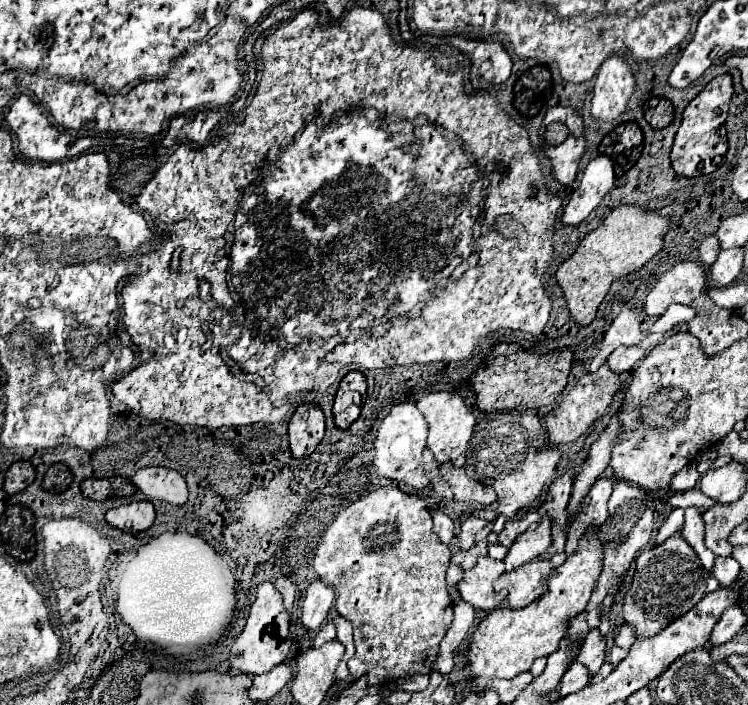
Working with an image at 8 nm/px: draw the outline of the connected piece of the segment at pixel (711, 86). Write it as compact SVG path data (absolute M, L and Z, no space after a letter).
M728 73L714 77L684 109L682 113L682 125L676 131L676 139L670 151L670 163L676 175L680 177L698 177L708 175L718 169L716 157L722 157L726 153L726 129L724 121L728 115L728 103L732 99L732 77Z

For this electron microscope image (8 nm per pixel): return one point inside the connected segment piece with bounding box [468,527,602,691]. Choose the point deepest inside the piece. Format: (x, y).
(506, 643)

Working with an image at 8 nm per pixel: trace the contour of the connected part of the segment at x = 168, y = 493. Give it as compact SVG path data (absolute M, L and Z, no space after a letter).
M144 467L130 479L132 485L150 501L166 501L172 505L184 505L188 499L188 487L178 471L166 467Z

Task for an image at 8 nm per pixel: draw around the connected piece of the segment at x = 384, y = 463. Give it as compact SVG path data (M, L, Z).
M404 401L394 405L388 415L380 421L376 439L374 439L374 467L378 473L384 473L390 483L408 485L408 487L428 487L428 477L422 469L422 451L426 447L428 423L422 413L416 409L414 401Z

